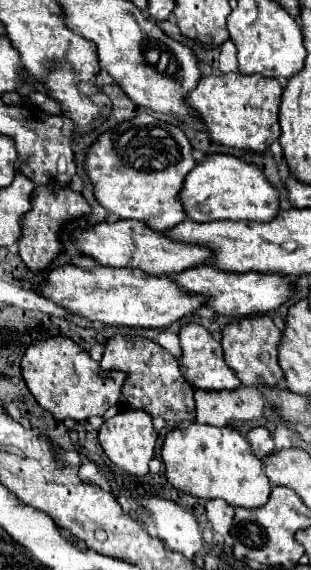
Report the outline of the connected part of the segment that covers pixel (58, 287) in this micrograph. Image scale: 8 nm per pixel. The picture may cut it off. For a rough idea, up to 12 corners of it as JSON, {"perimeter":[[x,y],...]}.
{"perimeter":[[52,268],[40,294],[72,314],[166,328],[206,306],[138,268]]}

